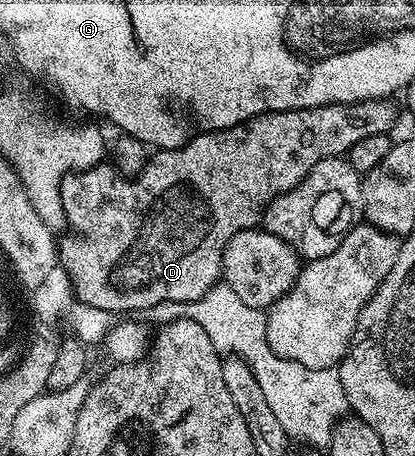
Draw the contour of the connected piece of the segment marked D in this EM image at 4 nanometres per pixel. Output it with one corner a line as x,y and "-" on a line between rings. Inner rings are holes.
391,99
363,100
353,104
327,104
317,108
299,108
298,110
282,110
281,112
264,112
246,121
245,124
235,124
217,132
202,132
189,140
180,148
162,148
151,153
148,165
139,172
135,178
118,174
111,163
101,162
93,168
86,168
83,172
70,172
62,178
60,183
60,197
62,210
67,227
76,231
76,236
68,236
59,241
58,249
64,254
64,264
68,264
69,271
76,277
76,287
80,290
79,303
85,309
93,304
99,304
102,314
109,312
124,312
120,314
140,314
143,308
156,308
159,304
181,304
187,306
196,300
201,300
209,290
221,279
224,270
224,251
230,238
247,228
257,227
268,211
268,205
283,192
294,190
310,174
318,162
331,156
344,156
351,148
358,146
362,138
374,138
374,134
388,134
396,124
396,108

